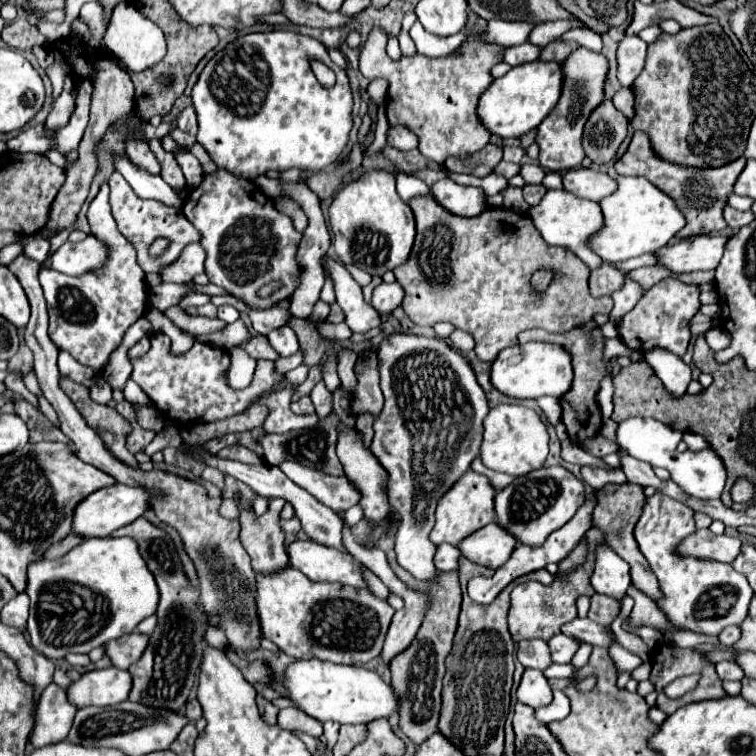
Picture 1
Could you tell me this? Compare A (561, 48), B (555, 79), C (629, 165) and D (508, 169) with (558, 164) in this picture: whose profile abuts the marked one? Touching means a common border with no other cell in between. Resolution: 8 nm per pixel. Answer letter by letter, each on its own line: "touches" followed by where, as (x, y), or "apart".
A: touches (571, 54)
B: touches (559, 97)
C: apart
D: apart

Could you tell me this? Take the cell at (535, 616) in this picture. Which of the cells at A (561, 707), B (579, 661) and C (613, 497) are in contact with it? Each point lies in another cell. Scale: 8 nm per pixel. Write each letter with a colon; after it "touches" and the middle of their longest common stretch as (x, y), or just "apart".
A: apart
B: apart
C: touches (603, 533)

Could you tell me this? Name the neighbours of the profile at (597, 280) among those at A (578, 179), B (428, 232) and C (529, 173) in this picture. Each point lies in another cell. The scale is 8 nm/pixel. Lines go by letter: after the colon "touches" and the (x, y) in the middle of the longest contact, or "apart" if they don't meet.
A: apart
B: touches (589, 289)
C: apart

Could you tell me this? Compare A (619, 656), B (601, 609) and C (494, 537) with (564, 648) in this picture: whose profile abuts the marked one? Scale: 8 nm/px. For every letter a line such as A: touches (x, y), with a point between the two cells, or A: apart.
A: apart
B: apart
C: apart

